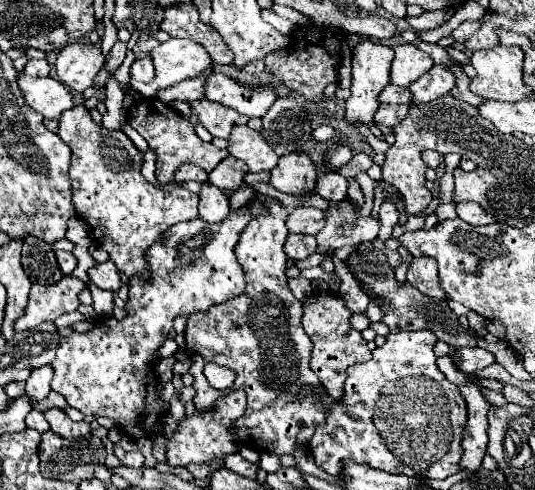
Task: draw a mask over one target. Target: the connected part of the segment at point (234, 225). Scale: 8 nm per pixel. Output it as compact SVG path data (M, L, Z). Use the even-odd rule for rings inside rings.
M249 201L239 211L229 211L227 219L221 223L207 223L203 219L193 219L175 225L171 229L167 241L159 241L159 245L153 245L147 251L147 261L151 265L151 279L143 281L133 277L131 289L129 289L129 301L125 305L127 317L123 321L117 319L99 319L95 323L95 329L87 333L73 333L71 337L61 339L61 345L57 349L57 357L51 363L55 377L51 381L51 389L61 393L67 403L81 413L89 415L107 415L111 417L125 433L133 439L147 437L155 429L157 419L161 417L163 403L159 401L157 393L157 377L153 377L151 369L151 357L161 347L161 343L167 339L167 333L173 327L173 319L177 315L189 315L193 311L205 311L211 305L223 303L245 289L245 271L239 265L235 257L235 245L243 233L243 229L259 215L267 215L267 207L261 201Z

